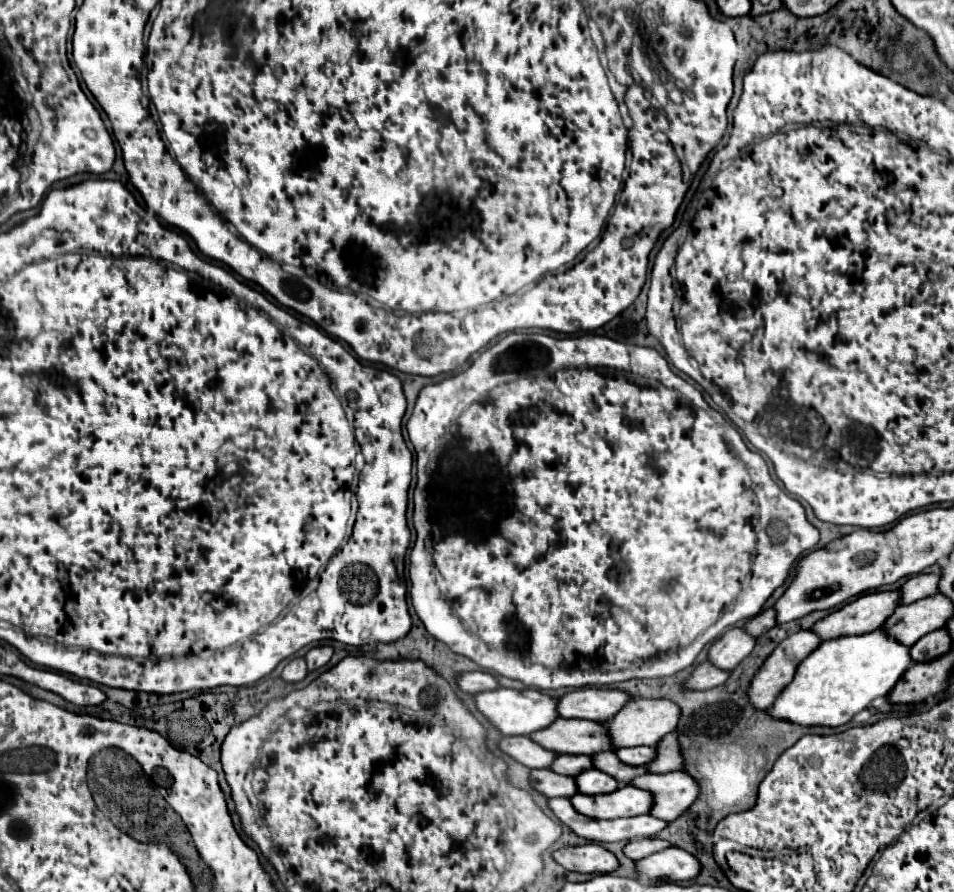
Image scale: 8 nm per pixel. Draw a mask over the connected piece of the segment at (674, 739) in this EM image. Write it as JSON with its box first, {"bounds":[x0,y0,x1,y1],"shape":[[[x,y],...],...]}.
{"bounds":[646,733,682,773],"shape":[[[668,733],[666,739],[658,741],[656,757],[646,767],[652,773],[670,773],[682,769],[682,755],[678,755],[678,735]]]}

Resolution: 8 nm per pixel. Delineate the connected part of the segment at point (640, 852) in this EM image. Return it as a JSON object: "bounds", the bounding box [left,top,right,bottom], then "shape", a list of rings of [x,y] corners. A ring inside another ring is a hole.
{"bounds":[624,839,670,861],"shape":[[[636,839],[624,845],[624,855],[636,861],[648,853],[654,853],[656,849],[666,849],[666,847],[670,847],[670,843],[664,843],[660,839]]]}

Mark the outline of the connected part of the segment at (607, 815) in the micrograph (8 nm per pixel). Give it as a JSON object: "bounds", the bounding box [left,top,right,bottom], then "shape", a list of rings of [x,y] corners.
{"bounds":[570,785,652,819],"shape":[[[624,785],[610,795],[576,793],[570,797],[570,803],[574,811],[590,819],[618,819],[648,813],[652,807],[652,795],[632,785]]]}

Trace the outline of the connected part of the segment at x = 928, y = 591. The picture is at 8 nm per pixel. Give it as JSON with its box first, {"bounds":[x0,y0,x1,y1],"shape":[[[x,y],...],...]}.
{"bounds":[898,575,938,605],"shape":[[[914,575],[900,587],[898,605],[910,605],[938,593],[938,575]]]}

